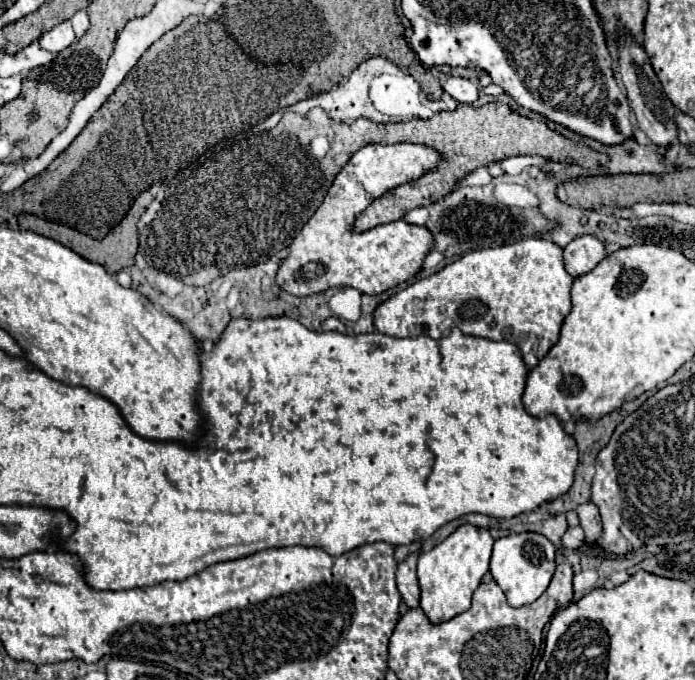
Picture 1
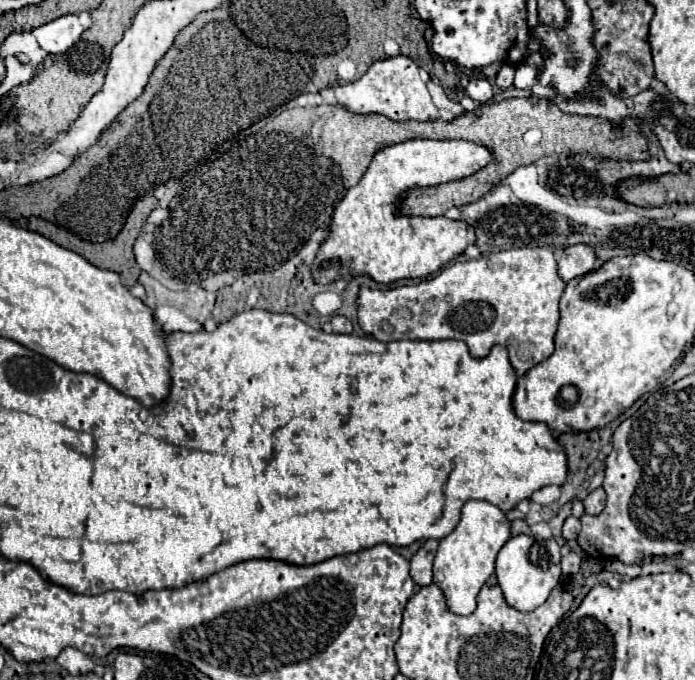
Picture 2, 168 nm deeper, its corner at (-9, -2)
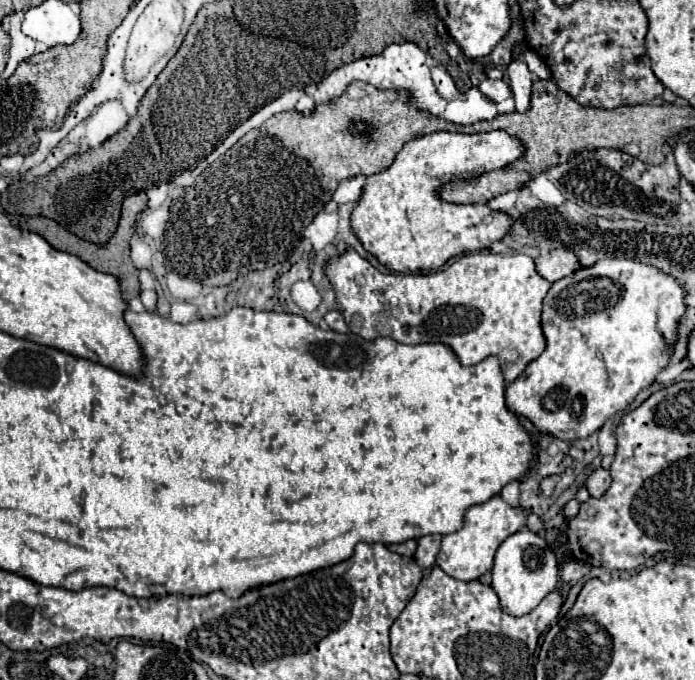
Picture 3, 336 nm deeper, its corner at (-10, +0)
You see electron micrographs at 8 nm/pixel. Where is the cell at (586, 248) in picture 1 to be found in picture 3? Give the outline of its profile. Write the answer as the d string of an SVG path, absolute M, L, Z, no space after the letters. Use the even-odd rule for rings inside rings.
M555 249L555 251L543 253L541 257L535 259L535 263L537 263L539 275L543 275L551 283L579 269L579 259L571 249Z

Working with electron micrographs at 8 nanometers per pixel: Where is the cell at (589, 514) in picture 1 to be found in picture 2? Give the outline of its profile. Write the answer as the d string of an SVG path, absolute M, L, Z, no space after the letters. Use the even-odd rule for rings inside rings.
M598 487L598 489L590 491L590 493L588 493L588 497L584 499L586 513L590 513L590 515L598 515L598 513L602 513L604 503L606 503L606 493L604 493L604 489L602 489L602 487Z

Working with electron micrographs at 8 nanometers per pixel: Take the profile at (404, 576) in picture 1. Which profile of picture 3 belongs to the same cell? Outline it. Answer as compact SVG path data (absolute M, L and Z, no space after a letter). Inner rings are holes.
M425 535L421 537L415 553L415 561L421 569L431 569L435 565L437 553L439 553L439 543L441 543L441 535Z

